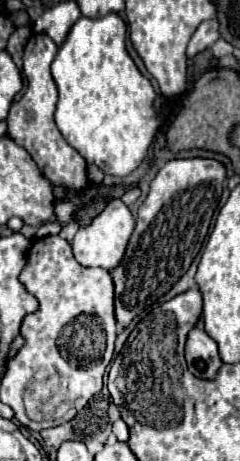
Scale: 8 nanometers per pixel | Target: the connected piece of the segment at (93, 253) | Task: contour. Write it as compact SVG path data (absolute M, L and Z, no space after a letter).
M110 199L108 205L90 221L88 227L80 227L78 233L72 239L74 257L84 267L102 267L106 271L112 271L118 267L118 261L122 261L122 253L126 251L128 239L134 231L134 217L130 209L122 203L122 199Z

